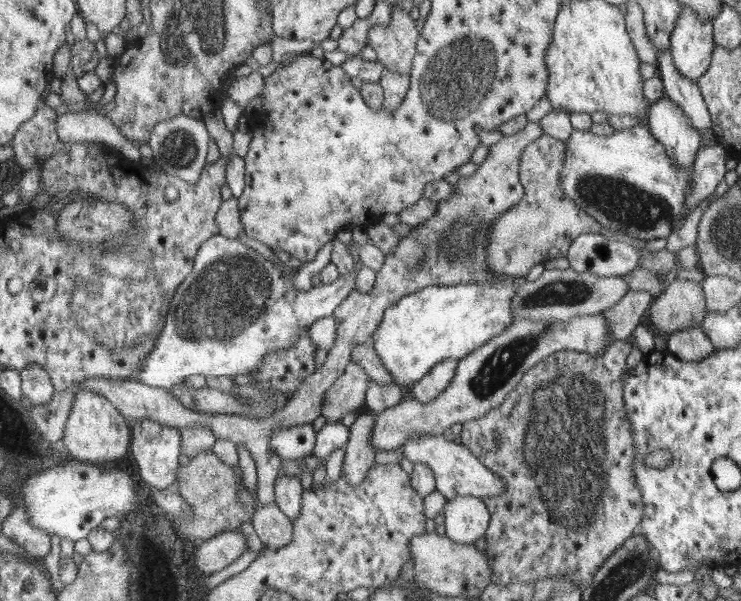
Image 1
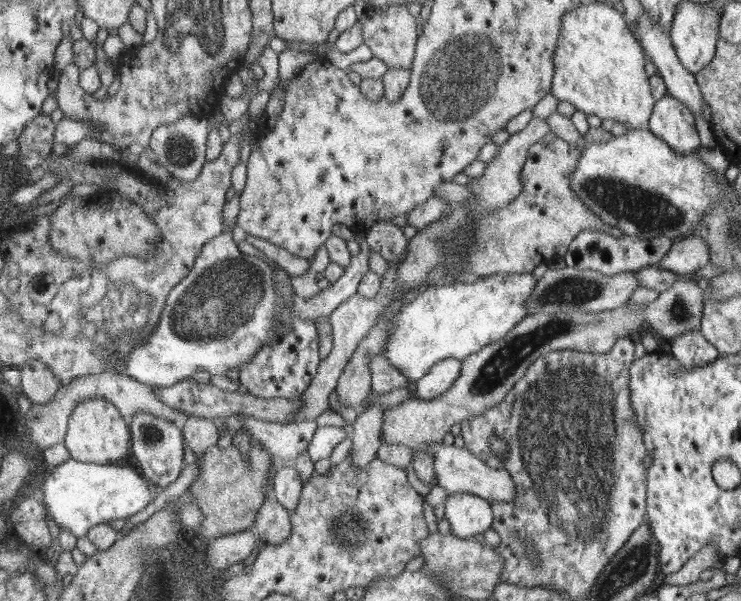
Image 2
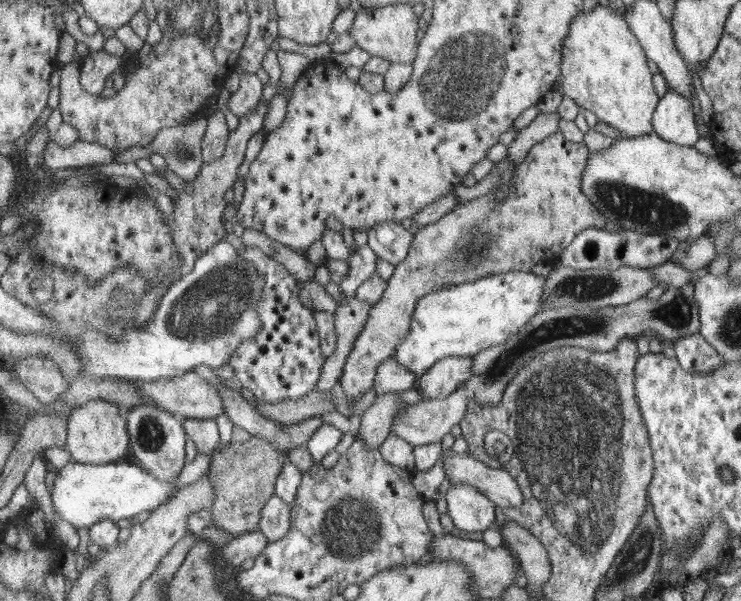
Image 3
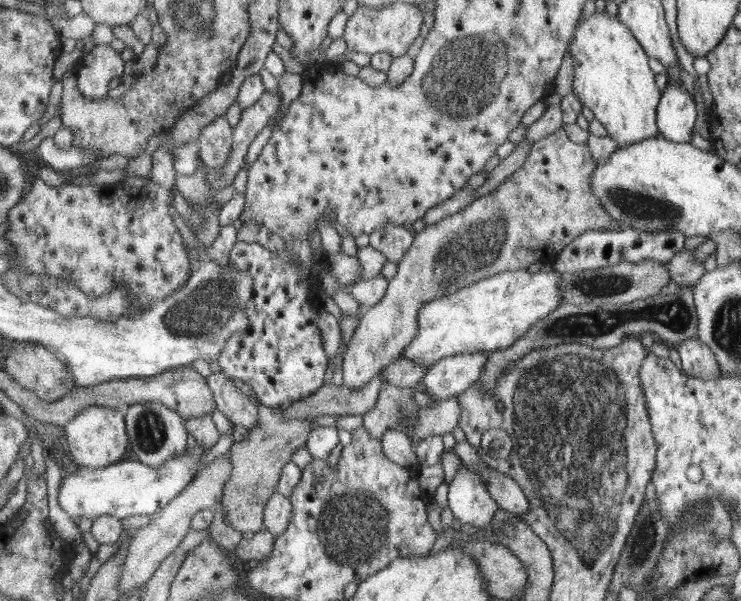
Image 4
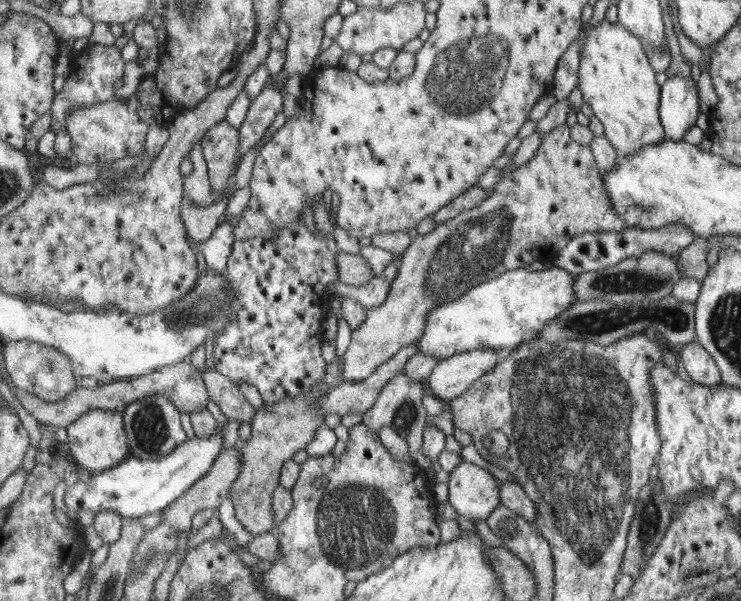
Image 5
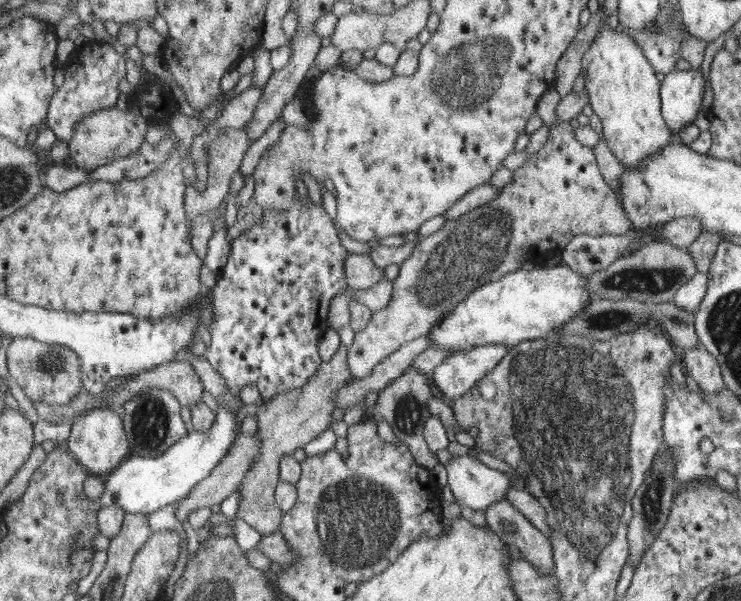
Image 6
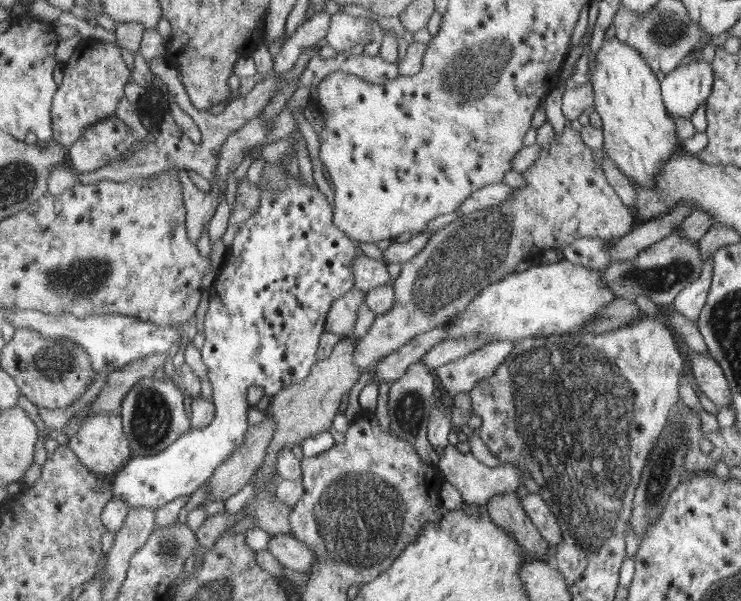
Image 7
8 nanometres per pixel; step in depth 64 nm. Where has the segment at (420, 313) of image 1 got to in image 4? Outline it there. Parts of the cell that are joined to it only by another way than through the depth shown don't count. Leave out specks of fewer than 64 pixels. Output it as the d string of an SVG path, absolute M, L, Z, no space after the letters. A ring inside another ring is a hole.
M511 270L474 282L419 310L419 332L401 358L432 366L441 358L508 348L560 305L560 273Z

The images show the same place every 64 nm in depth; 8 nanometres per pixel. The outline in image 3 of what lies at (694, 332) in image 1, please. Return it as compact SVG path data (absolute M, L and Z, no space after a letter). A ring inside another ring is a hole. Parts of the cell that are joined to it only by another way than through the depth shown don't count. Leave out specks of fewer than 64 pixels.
M698 332L674 342L677 361L686 371L712 372L723 365L722 356Z

